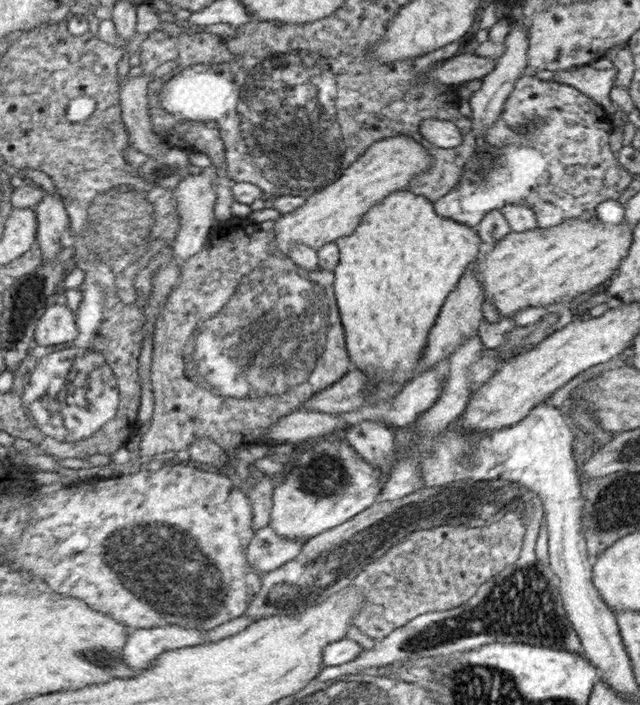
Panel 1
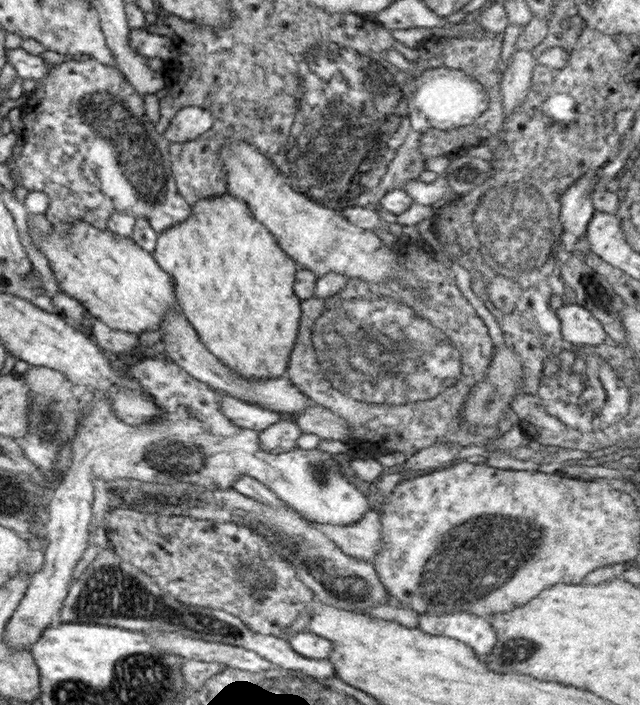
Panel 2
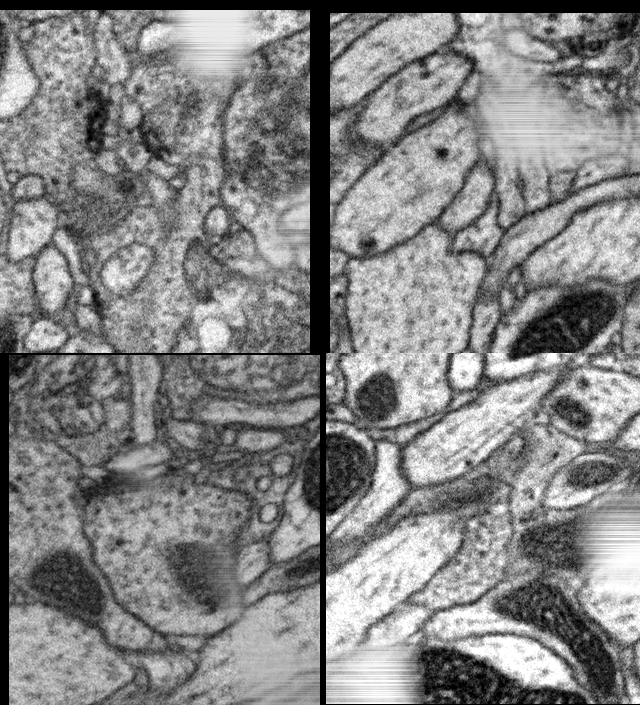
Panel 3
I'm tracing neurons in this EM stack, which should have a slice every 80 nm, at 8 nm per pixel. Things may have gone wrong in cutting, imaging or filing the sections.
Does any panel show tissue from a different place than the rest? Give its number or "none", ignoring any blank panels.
none

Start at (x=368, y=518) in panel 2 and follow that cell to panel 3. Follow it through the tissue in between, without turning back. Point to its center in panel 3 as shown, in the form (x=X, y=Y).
(x=253, y=561)

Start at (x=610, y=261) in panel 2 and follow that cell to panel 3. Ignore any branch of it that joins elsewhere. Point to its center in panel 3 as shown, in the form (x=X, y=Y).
(x=35, y=223)

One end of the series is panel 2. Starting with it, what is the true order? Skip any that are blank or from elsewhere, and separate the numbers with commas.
2, 1, 3

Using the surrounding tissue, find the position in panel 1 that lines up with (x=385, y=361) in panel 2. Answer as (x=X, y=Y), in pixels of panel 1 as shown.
(x=259, y=351)

